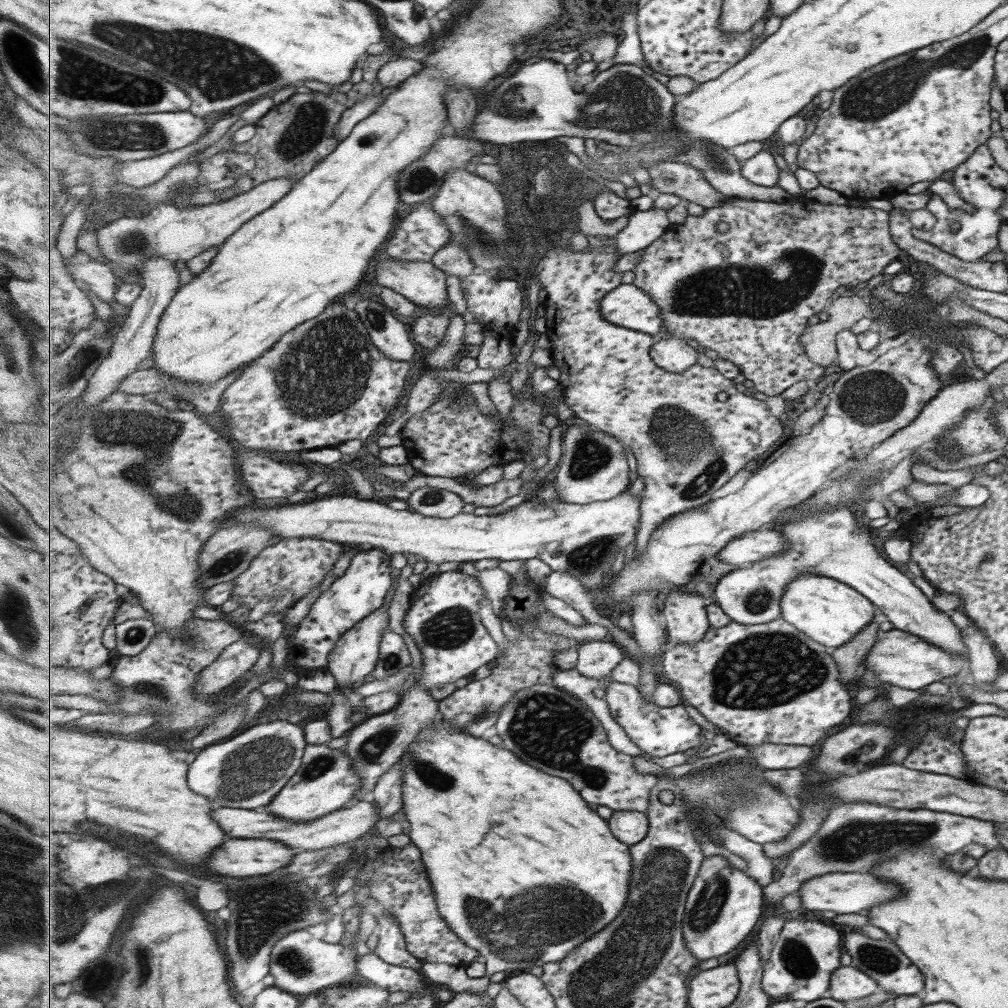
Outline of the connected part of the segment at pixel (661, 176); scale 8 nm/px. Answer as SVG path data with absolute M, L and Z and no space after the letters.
M669 160L651 163L644 168L650 173L651 186L661 193L675 194L706 209L720 207L729 201L711 186L698 168L690 164Z

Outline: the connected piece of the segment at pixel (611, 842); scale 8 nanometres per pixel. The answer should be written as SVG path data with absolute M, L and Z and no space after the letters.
M441 718L434 722L430 728L423 729L418 734L417 741L403 753L400 758L403 769L403 811L406 816L407 835L415 843L423 854L423 862L430 872L431 885L435 888L438 899L438 909L450 927L462 938L469 947L476 949L480 955L486 958L487 974L480 979L463 980L459 986L463 990L473 991L482 995L488 989L491 976L497 972L505 970L528 971L534 966L543 966L550 962L565 960L571 953L585 944L591 937L599 934L609 922L613 922L619 912L625 908L627 898L630 896L631 872L634 872L634 856L631 855L631 847L623 843L612 830L605 818L601 818L595 810L589 808L588 802L581 798L581 794L571 786L571 782L559 778L559 776L549 776L515 754L511 750L491 744L487 740L478 736L473 736L468 732L463 732L451 725L446 725Z

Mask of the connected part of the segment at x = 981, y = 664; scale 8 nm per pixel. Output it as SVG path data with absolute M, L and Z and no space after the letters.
M972 622L965 629L959 629L959 636L968 652L968 667L974 682L992 682L999 673L998 663L993 655L993 646Z

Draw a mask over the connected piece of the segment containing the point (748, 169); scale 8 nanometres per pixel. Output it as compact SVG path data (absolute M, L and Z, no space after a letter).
M761 151L742 163L743 176L756 185L777 186L780 171L777 162L775 162L775 156L770 151Z

